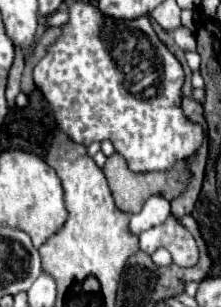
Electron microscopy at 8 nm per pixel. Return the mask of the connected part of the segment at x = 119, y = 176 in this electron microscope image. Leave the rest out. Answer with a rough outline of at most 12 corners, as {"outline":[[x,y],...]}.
{"outline":[[111,154],[103,174],[123,212],[161,194],[173,200],[189,180],[185,162],[165,172],[133,172]]}

